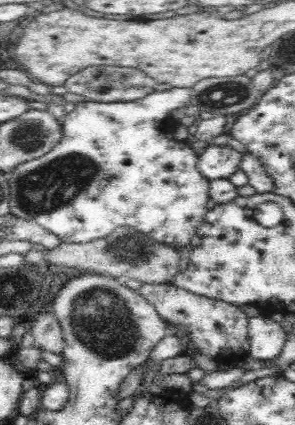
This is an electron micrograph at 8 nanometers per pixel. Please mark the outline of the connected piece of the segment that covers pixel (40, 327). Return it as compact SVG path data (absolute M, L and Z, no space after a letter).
M53 312L39 313L32 322L30 334L36 348L62 355L65 346L63 331Z

